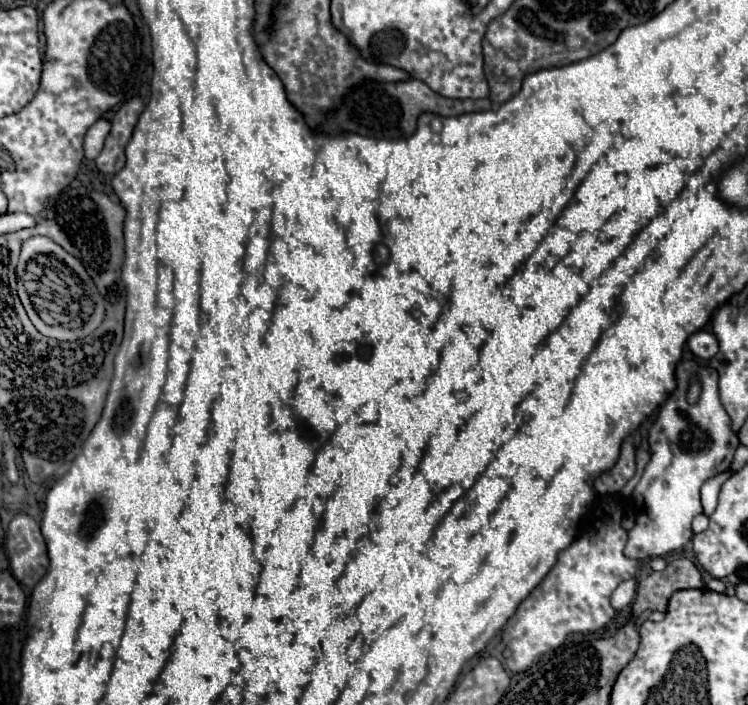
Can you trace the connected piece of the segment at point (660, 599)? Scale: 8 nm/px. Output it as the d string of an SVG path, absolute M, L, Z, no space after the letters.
M678 558L662 572L652 572L638 582L634 614L644 610L666 610L666 604L676 590L704 588L698 568L688 558Z

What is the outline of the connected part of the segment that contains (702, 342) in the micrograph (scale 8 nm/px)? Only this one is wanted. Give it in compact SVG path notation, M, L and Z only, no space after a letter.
M698 330L696 334L692 334L686 344L692 350L692 354L698 356L698 358L702 358L702 360L708 360L708 358L712 358L718 352L718 340L716 340L716 336L710 334L710 332L706 332L706 330Z

